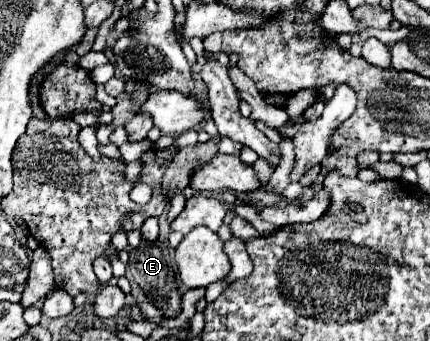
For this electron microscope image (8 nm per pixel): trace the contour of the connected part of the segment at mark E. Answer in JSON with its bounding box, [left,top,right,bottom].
[128,240,182,320]

